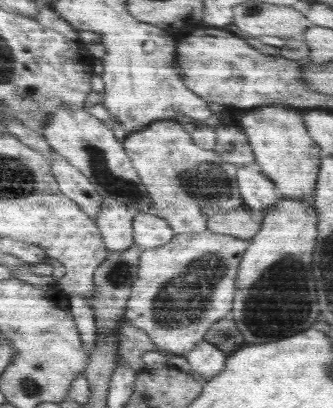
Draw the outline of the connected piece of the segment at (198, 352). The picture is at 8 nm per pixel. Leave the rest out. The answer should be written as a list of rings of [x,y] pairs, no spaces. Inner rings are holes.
[[[205,339],[197,342],[190,352],[184,354],[190,363],[192,372],[203,376],[207,381],[216,376],[225,367],[227,354],[218,350],[213,344]]]

